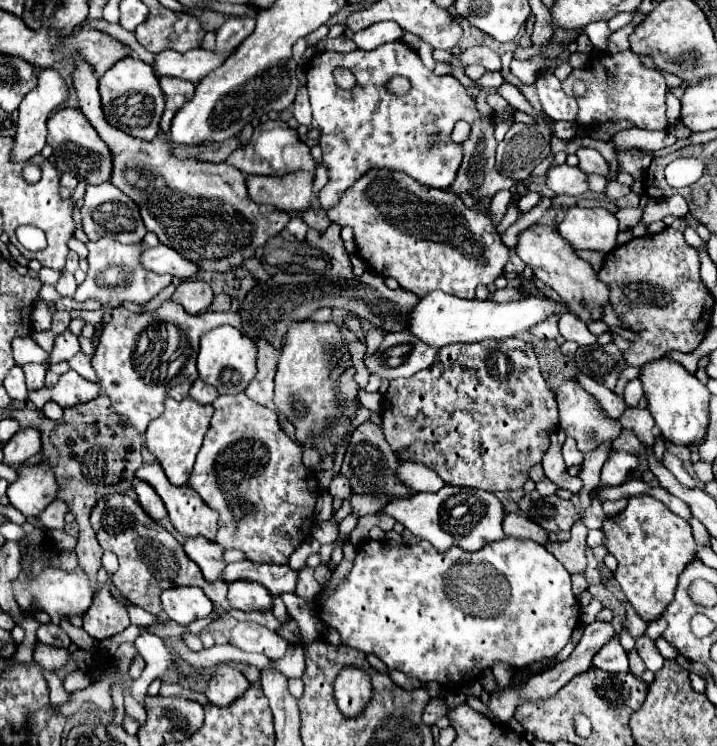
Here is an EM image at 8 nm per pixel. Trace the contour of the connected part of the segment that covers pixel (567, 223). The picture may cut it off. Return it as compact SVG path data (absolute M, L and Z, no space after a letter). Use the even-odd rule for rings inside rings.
M571 206L559 224L559 234L575 250L611 252L617 238L617 218L605 208Z

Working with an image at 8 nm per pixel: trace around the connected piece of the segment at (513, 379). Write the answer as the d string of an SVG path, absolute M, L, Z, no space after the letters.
M519 338L445 346L439 350L433 368L421 370L411 378L393 380L381 406L381 428L401 460L435 470L445 484L483 488L493 494L523 488L529 480L529 470L543 462L551 434L559 428L555 396L541 376L531 344Z

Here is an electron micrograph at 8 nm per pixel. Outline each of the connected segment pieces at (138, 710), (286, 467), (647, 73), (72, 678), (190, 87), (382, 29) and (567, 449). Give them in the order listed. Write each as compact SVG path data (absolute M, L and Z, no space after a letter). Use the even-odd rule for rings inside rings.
M130 692L124 693L124 707L126 714L134 717L139 725L143 725L145 723L146 712L144 708L133 699Z
M243 392L241 394L235 394L235 396L219 396L215 402L213 402L213 408L215 408L215 414L211 418L211 428L207 430L205 434L205 440L203 440L203 446L197 454L197 460L195 460L195 466L193 466L193 472L189 476L189 486L203 498L203 502L217 510L219 512L219 528L217 528L217 536L215 536L215 542L221 544L225 550L241 550L245 554L247 560L251 562L271 562L271 564L287 564L289 562L289 556L295 552L295 548L305 540L307 536L307 526L309 526L309 520L313 520L313 526L315 526L315 500L317 500L317 494L319 494L319 482L315 478L315 474L311 470L305 468L303 464L303 448L293 442L285 430L281 428L279 420L277 420L277 414L257 402L253 402L251 398L247 398Z
M623 50L617 54L599 54L591 60L587 68L575 68L563 82L561 88L567 96L573 96L573 82L581 78L589 84L589 92L577 100L579 112L577 112L577 124L579 126L603 126L607 122L621 122L629 120L633 122L635 128L641 130L667 130L669 120L667 120L667 106L665 106L665 94L667 94L667 84L665 78L659 70L649 70L639 62L639 56L631 50Z
M78 670L69 674L63 682L65 691L73 693L74 691L87 688L91 684L91 678L87 673Z
M159 78L159 82L165 94L165 112L161 118L161 130L167 132L175 112L193 96L195 84L189 80L181 80L181 78Z
M375 22L369 28L363 28L353 36L353 42L357 44L359 50L373 50L379 48L381 44L399 40L403 36L403 30L395 22Z
M568 437L562 447L563 460L567 467L583 464L583 454L577 449L574 439Z

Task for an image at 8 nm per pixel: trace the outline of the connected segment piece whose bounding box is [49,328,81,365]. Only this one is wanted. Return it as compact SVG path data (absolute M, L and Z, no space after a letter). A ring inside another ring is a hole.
M67 328L54 340L53 350L50 354L49 365L67 361L81 350L78 337Z

